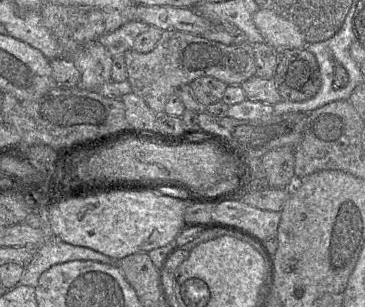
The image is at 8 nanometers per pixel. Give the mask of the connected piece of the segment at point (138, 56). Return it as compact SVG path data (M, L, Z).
M178 30L163 31L151 52L139 53L130 49L123 56L132 93L141 97L157 115L165 113L168 99L179 86L190 84L196 78L209 76L227 85L241 85L253 77L256 71L253 45L249 42L225 45Z

